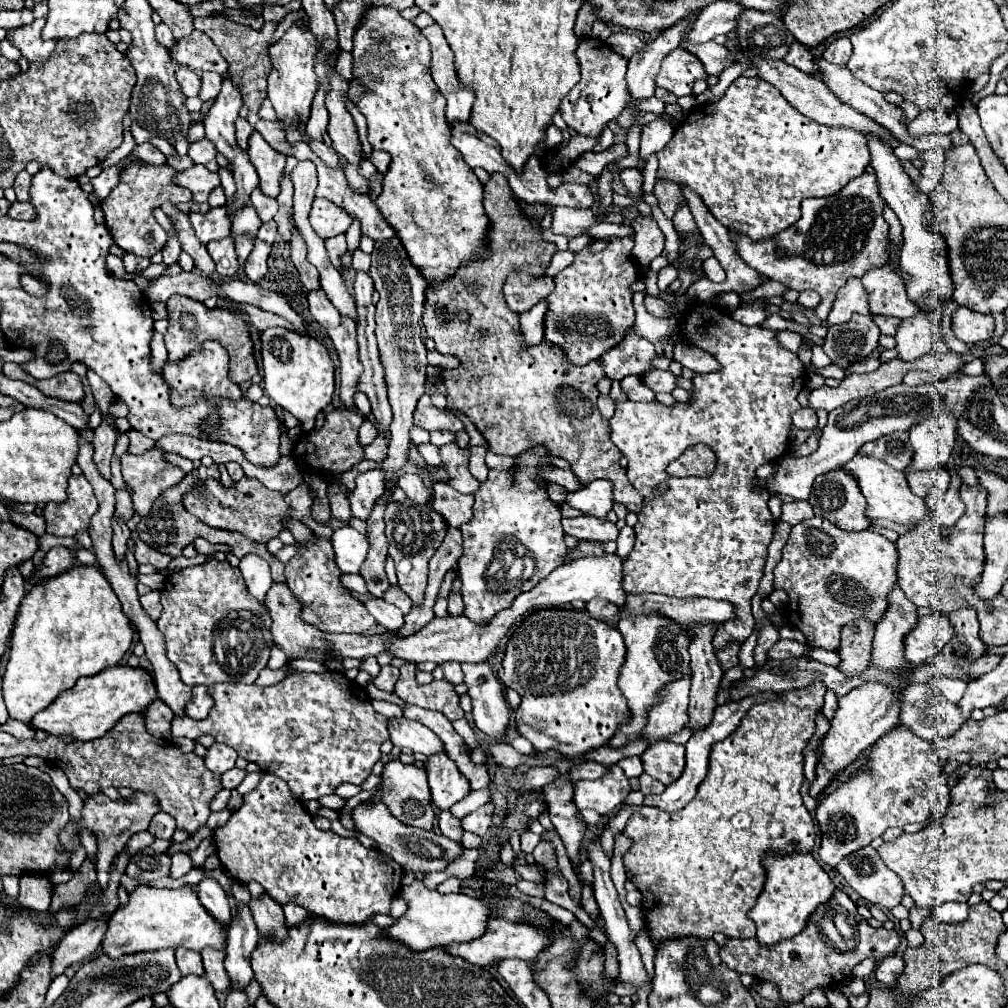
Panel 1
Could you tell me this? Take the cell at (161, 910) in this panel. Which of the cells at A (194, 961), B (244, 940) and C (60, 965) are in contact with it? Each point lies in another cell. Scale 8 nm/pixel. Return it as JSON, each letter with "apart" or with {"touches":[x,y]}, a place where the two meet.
{"A":{"touches":[188,949]},"B":{"touches":[226,937]},"C":{"touches":[105,931]}}

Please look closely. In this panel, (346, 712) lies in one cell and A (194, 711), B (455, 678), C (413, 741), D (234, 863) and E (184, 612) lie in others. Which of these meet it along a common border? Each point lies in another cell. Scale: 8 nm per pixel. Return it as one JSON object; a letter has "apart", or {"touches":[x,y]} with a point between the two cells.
{"A":{"touches":[210,709]},"B":"apart","C":{"touches":[388,729]},"D":{"touches":[286,784]},"E":{"touches":[232,681]}}

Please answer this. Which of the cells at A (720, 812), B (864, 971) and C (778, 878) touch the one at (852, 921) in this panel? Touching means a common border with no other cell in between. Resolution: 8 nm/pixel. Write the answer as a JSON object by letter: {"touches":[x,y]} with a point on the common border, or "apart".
{"A":{"touches":[741,938]},"B":{"touches":[862,961]},"C":{"touches":[801,930]}}

